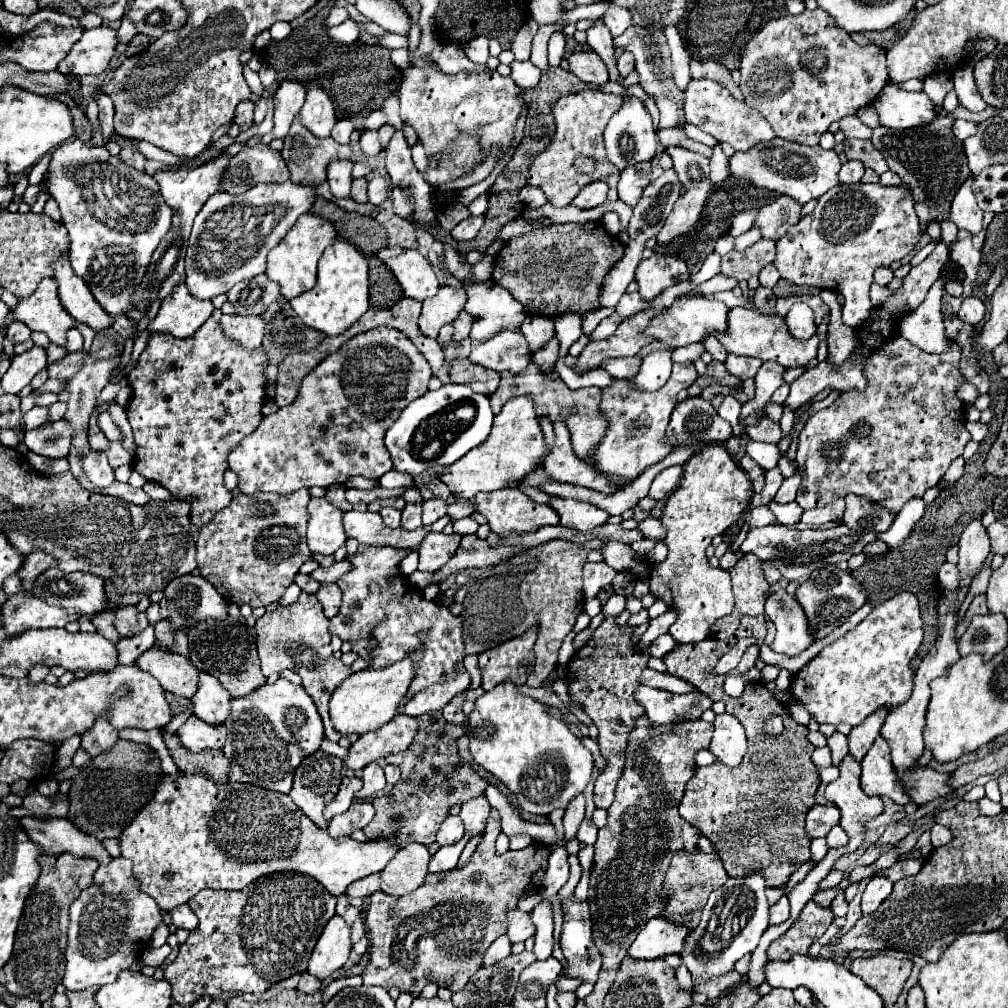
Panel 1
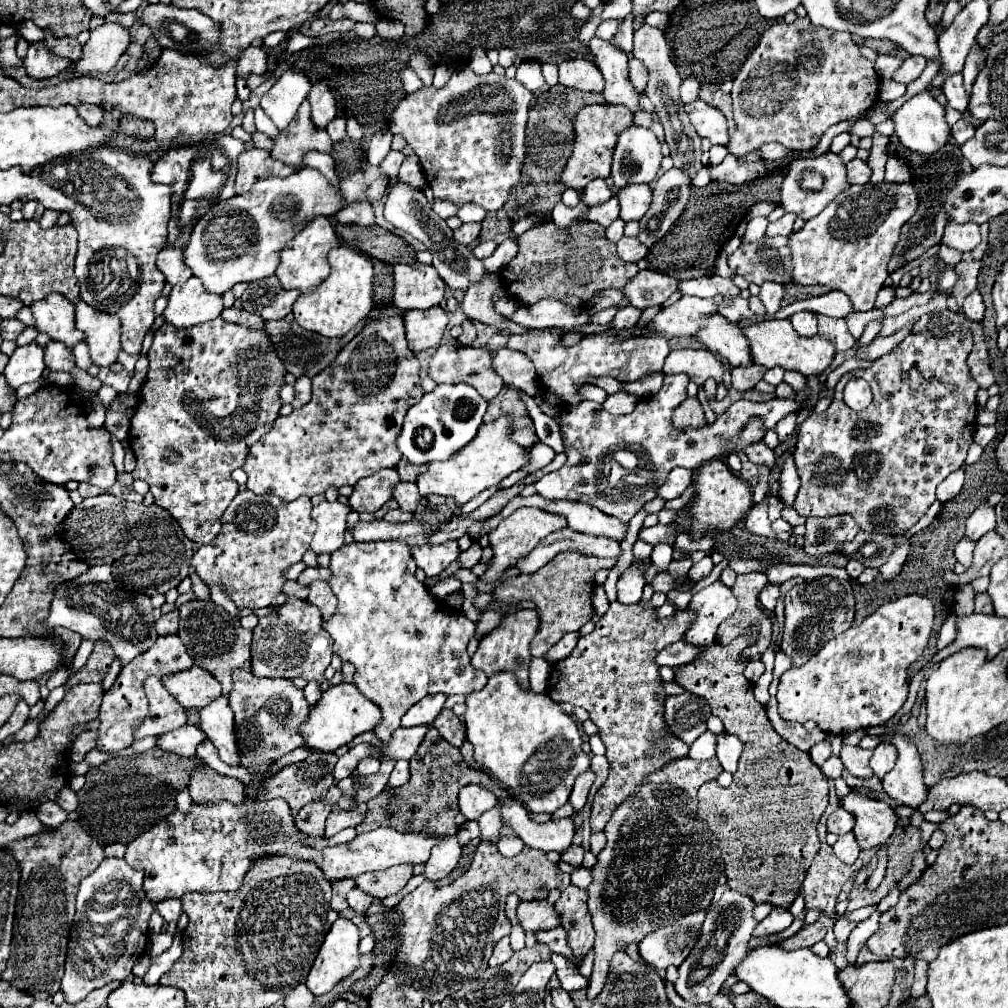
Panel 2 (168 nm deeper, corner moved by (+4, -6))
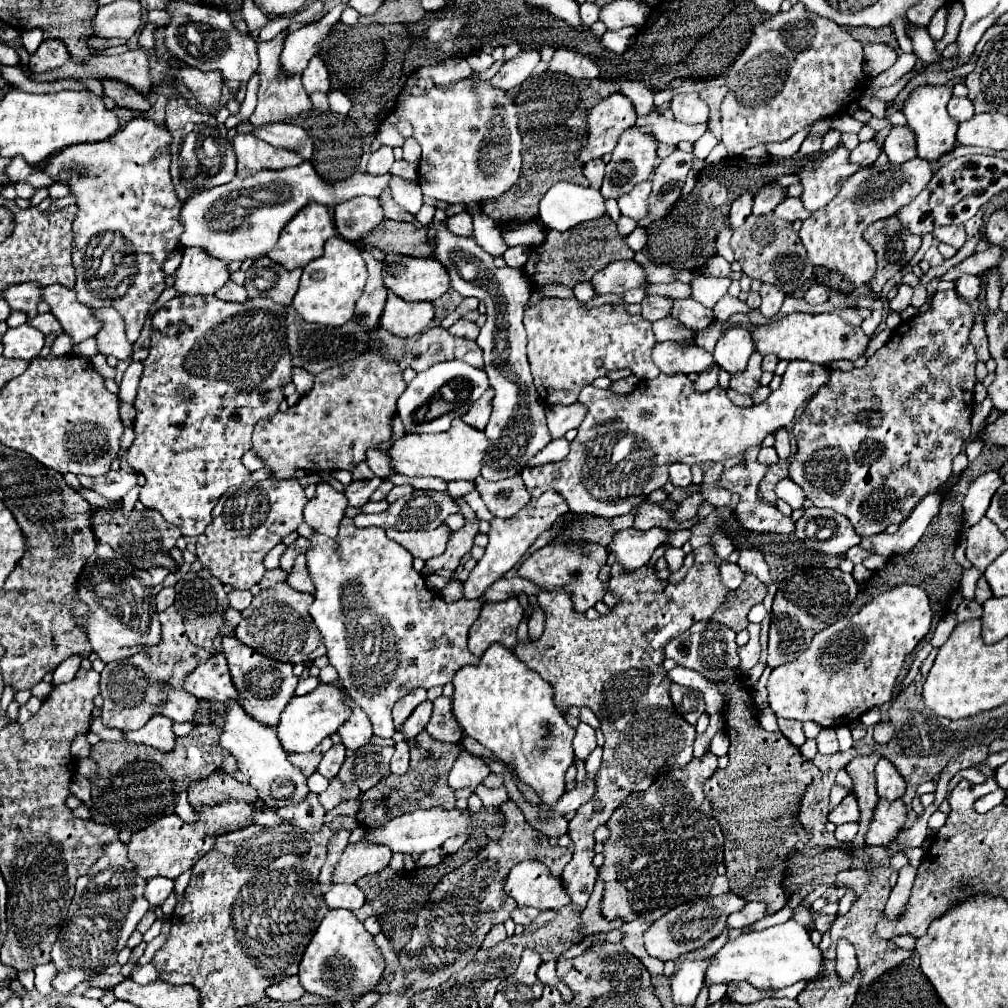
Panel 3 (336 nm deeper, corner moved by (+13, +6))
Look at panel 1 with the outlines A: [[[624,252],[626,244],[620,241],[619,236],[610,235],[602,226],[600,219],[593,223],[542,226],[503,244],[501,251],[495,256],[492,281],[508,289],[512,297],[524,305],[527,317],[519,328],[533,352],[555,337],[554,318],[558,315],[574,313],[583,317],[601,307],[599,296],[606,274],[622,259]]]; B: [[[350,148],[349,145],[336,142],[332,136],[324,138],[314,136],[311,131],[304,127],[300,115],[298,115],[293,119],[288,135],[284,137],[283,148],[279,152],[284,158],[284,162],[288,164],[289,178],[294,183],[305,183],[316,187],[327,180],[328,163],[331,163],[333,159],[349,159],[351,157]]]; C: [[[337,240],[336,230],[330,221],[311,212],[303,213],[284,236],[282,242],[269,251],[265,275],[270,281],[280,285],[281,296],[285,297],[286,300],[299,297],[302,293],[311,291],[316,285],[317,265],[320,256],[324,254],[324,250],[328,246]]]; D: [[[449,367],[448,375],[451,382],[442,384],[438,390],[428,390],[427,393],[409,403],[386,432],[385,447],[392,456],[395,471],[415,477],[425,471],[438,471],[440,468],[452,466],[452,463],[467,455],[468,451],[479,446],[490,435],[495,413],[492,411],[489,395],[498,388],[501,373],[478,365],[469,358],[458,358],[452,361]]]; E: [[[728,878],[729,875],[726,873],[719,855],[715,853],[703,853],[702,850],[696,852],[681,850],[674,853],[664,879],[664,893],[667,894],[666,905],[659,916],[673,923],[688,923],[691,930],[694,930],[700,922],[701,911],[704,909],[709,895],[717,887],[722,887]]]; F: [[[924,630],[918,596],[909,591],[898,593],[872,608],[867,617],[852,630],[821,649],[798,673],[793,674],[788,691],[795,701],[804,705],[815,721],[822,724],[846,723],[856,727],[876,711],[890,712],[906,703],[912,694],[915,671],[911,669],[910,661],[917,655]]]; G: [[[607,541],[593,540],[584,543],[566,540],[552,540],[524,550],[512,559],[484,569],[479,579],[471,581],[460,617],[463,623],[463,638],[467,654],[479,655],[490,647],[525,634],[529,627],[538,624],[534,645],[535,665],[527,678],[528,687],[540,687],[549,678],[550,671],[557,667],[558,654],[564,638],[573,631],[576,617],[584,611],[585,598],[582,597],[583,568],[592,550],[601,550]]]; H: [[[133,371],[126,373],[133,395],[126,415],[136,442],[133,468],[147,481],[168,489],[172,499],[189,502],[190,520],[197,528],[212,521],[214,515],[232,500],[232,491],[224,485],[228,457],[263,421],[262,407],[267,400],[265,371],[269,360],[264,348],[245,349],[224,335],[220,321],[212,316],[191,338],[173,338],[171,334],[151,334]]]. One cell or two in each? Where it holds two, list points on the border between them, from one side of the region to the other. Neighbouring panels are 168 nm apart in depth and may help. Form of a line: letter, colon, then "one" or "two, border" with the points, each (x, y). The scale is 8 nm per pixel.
A: two, border (527, 314), (545, 314), (553, 318)
B: one
C: one
D: two, border (451, 382), (467, 384), (477, 392), (488, 396)
E: one
F: one
G: one
H: one

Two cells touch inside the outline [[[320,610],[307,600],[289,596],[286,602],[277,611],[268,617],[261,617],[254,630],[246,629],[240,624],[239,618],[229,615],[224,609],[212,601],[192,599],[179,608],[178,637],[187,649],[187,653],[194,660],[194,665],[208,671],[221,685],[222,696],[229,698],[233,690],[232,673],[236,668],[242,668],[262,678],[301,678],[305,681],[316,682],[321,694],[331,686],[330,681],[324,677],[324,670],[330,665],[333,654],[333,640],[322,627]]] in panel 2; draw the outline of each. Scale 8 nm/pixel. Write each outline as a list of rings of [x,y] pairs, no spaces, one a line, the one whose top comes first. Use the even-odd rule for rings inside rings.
[[[289,596],[277,611],[261,617],[254,627],[251,642],[252,673],[262,678],[301,678],[316,682],[321,694],[331,686],[324,677],[333,654],[333,640],[322,627],[320,610],[307,600]]]
[[[192,599],[179,608],[178,637],[194,660],[194,665],[208,671],[221,685],[222,696],[229,698],[233,690],[232,673],[236,668],[252,671],[251,642],[253,631],[242,627],[239,618],[229,615],[212,601]]]

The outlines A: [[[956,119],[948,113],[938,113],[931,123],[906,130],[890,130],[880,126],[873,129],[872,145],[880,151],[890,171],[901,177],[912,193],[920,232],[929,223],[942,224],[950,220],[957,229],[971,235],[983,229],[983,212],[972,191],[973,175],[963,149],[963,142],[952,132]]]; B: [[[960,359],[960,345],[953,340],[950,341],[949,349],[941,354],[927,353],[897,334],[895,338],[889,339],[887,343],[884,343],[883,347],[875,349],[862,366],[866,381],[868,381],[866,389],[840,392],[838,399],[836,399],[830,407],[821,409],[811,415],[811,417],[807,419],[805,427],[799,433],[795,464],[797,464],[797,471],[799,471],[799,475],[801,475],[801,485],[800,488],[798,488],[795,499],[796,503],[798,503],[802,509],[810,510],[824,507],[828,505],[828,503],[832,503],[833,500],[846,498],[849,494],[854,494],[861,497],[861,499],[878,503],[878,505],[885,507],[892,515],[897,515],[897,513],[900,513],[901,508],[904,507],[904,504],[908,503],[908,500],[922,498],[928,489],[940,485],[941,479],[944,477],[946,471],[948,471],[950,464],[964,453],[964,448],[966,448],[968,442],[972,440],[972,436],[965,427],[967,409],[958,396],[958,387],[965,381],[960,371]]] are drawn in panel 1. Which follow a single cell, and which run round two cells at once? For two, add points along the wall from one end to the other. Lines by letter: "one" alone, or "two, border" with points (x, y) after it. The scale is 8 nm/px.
A: two, border (972, 177), (969, 176), (952, 197), (949, 219)
B: one

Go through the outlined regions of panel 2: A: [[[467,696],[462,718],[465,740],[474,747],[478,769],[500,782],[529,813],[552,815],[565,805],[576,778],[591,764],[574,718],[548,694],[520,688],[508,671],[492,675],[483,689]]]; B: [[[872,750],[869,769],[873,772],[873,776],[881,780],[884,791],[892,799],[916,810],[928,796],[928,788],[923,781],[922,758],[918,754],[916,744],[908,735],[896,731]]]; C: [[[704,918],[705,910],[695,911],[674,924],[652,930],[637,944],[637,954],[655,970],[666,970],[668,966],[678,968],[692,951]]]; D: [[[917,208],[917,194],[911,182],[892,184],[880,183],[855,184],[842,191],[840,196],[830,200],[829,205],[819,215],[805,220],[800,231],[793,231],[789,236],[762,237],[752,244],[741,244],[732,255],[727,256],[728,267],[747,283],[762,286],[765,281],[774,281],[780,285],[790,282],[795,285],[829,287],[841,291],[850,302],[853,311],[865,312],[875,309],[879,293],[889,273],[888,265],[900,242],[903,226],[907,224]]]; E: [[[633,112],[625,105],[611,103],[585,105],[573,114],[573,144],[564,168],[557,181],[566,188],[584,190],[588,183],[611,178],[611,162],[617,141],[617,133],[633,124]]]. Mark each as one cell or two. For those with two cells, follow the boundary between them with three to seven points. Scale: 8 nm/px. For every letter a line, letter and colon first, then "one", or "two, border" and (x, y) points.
A: one
B: two, border (885, 741), (895, 749), (896, 757), (892, 767), (880, 779)
C: one
D: two, border (789, 236), (788, 248), (790, 250), (791, 281)
E: one

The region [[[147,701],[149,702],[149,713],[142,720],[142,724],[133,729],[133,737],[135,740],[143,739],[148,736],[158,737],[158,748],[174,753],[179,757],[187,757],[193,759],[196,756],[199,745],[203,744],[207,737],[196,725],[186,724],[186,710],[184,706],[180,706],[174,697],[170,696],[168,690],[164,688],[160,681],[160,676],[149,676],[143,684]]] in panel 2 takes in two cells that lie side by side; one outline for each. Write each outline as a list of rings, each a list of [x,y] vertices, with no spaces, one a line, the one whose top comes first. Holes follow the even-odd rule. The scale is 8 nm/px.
[[[149,676],[143,684],[149,713],[142,724],[133,729],[135,740],[148,736],[159,736],[168,731],[175,731],[187,723],[186,710],[174,697],[170,696],[160,681],[160,676]]]
[[[184,724],[175,731],[159,735],[158,748],[174,753],[179,757],[193,759],[199,745],[203,744],[204,740],[207,740],[207,737],[200,727]]]

